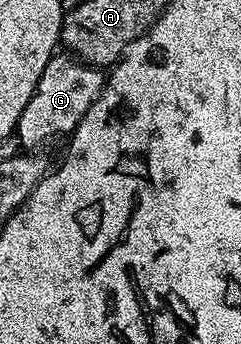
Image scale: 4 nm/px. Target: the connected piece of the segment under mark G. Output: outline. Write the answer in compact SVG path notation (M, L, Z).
M59 52L48 63L48 67L44 67L44 75L40 75L40 83L36 83L36 91L32 99L28 99L24 115L20 115L16 130L19 146L23 150L34 151L37 145L53 137L65 138L73 134L80 119L84 119L88 107L92 107L92 103L102 93L103 84L104 73L101 68L87 65L69 52Z

